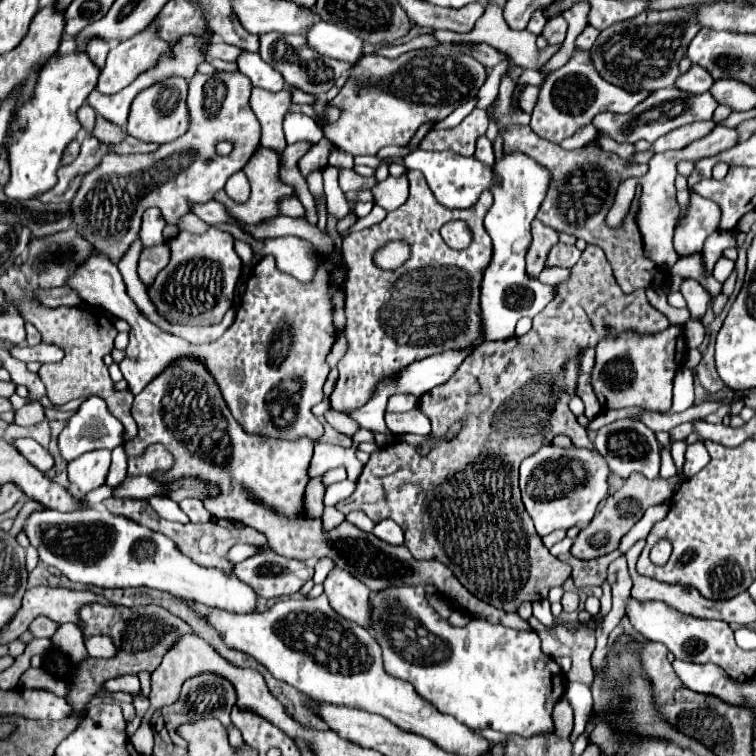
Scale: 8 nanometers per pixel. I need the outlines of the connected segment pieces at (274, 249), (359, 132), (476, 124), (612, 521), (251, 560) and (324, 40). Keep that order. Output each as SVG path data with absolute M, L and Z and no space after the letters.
M218 225L218 227L222 231L232 233L236 239L248 241L256 253L274 255L280 271L290 273L300 281L312 281L316 277L322 255L316 251L316 247L310 241L300 237L280 237L266 243L256 243L250 235L246 235L242 229L234 225Z
M450 47L418 49L404 53L396 59L382 55L364 55L350 71L348 81L340 93L330 101L330 107L340 109L340 117L324 127L324 137L338 149L350 155L376 155L386 145L408 145L414 131L426 121L442 121L456 107L476 97L478 89L486 81L486 67L466 53L452 51Z
M474 109L460 125L452 129L434 129L422 141L420 149L424 151L456 151L464 157L474 155L476 139L482 137L488 129L488 117L484 109Z
M632 473L618 491L614 491L606 497L602 507L596 511L594 519L588 523L588 527L578 533L578 537L570 549L572 555L576 559L588 561L588 559L596 559L596 557L612 553L618 547L622 535L626 535L632 529L632 525L642 519L644 511L652 505L660 505L662 501L668 501L674 495L674 491L678 489L678 483L682 483L680 475L668 477L668 479L662 479L662 477L646 479L640 473Z
M262 547L260 553L236 563L232 573L260 597L270 599L294 595L308 579L312 579L314 569L306 563L280 557L272 547Z
M318 21L306 35L308 43L326 57L356 63L364 55L364 41L352 31L332 27L332 23Z

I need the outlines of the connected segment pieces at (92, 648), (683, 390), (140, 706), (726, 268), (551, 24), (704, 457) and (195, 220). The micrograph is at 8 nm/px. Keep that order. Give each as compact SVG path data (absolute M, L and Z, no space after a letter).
M102 635L102 637L88 637L84 643L86 643L88 653L92 657L110 658L116 655L116 647L114 647L112 639L108 639L106 635Z
M681 367L676 372L673 382L673 397L672 407L669 412L682 412L694 404L694 381L692 370Z
M142 693L140 695L132 695L132 704L136 710L136 715L144 717L150 707L149 699Z
M720 257L720 259L716 261L716 265L714 265L712 275L714 275L714 277L720 281L720 283L724 283L724 281L726 281L726 277L732 273L732 269L734 269L734 261Z
M560 15L558 17L552 17L546 23L542 35L548 41L548 45L560 45L564 41L564 37L566 37L566 19L560 17Z
M702 439L696 443L696 445L688 445L686 449L686 463L684 463L684 477L690 479L692 475L696 475L700 469L704 469L704 465L708 465L710 457L708 457L708 451L702 443Z
M188 213L184 217L184 221L180 221L180 229L186 229L186 231L196 233L196 235L202 235L202 233L206 233L210 229L210 225L204 223L200 217L196 217L194 213Z

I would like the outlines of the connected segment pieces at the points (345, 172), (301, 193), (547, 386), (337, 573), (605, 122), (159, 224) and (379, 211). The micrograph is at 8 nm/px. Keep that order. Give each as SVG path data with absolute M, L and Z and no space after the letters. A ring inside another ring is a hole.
M340 167L338 183L340 183L340 189L346 193L346 191L358 191L358 189L372 189L378 183L378 179L374 175L364 177L364 175L358 175L354 169Z
M294 143L294 145L286 145L286 149L282 151L280 155L280 181L290 185L298 199L302 201L304 209L306 209L306 215L312 215L312 217L306 217L306 221L310 225L316 225L318 223L318 209L316 209L316 201L312 197L312 193L308 191L308 183L306 179L300 175L298 171L298 159L304 155L304 151L308 151L310 143Z
M588 245L582 253L582 259L570 271L570 277L556 285L554 299L536 315L530 333L526 333L524 337L482 343L464 359L453 377L418 399L420 411L432 421L430 437L434 439L434 443L428 455L422 455L418 447L404 441L382 445L370 455L368 463L364 465L356 491L346 501L336 505L336 509L340 509L344 515L354 509L364 511L374 523L386 517L394 519L402 527L406 547L412 551L412 555L416 555L416 559L440 559L452 569L456 579L472 595L504 611L516 611L524 601L534 603L546 599L548 591L552 587L560 587L572 573L572 567L568 563L556 559L542 545L542 539L520 501L518 467L522 459L536 453L542 445L550 445L552 439L560 433L568 435L574 447L594 449L592 441L586 435L586 429L576 421L576 415L568 407L568 401L578 393L578 397L586 405L586 417L596 417L600 413L600 403L592 389L594 349L588 347L596 347L600 339L606 339L608 335L620 335L622 331L656 335L670 327L668 317L648 303L644 291L626 295L620 289L600 247ZM454 423L462 423L458 431L460 435L456 433L456 439L448 441L446 433Z
M332 569L324 581L324 593L332 609L344 619L358 623L360 627L370 627L372 619L372 601L370 591L356 577L348 575L348 571Z
M676 87L670 89L660 89L652 91L648 99L644 99L640 105L634 107L634 111L626 115L616 115L616 113L600 113L592 119L592 125L596 127L600 137L610 137L616 143L636 143L640 139L646 139L648 143L654 143L658 137L666 135L668 131L694 123L694 121L708 121L712 119L714 109L718 103L712 99L710 93L704 95L686 95L684 91L678 91Z
M154 207L146 209L144 211L144 217L142 217L142 231L140 231L140 241L142 241L142 247L154 247L158 243L164 241L162 237L162 231L164 231L164 219L162 219L162 213Z
M374 205L374 209L366 215L366 217L362 217L354 227L352 227L352 231L360 231L360 229L366 229L368 225L374 225L374 223L378 223L378 221L382 221L384 219L384 215L386 215L386 211L382 209L382 207L378 207L378 205Z

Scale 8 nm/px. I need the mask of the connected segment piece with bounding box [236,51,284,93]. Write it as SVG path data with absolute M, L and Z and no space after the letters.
M244 51L242 55L238 55L236 63L238 63L238 69L252 81L252 85L272 93L284 89L284 77L276 69L272 69L268 63L264 63L258 53Z

